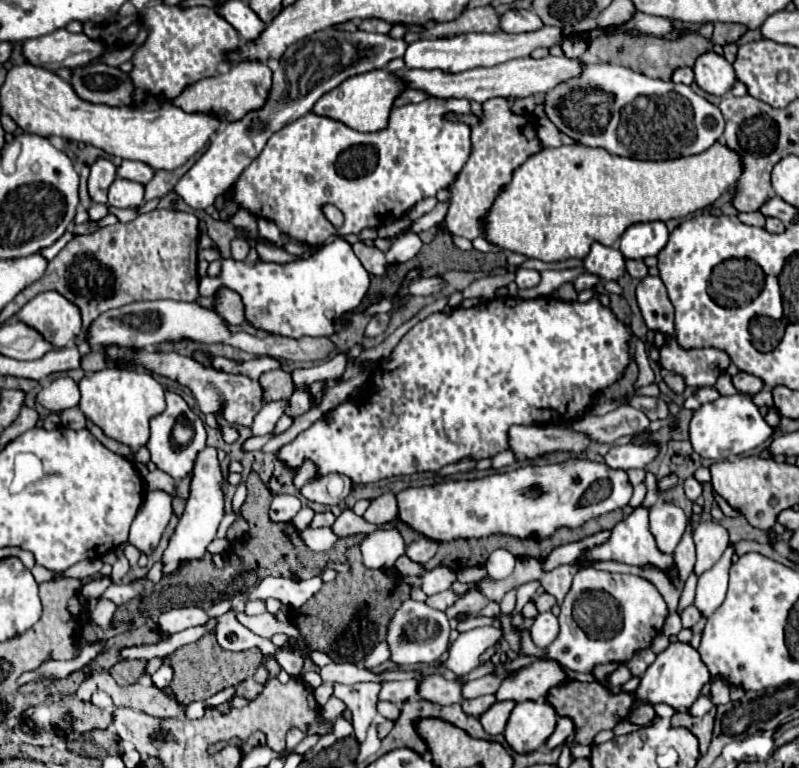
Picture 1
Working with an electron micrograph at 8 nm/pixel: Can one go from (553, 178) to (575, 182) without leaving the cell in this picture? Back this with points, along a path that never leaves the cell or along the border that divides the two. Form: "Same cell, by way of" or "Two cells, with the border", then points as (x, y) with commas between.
Same cell, by way of (567, 178)

